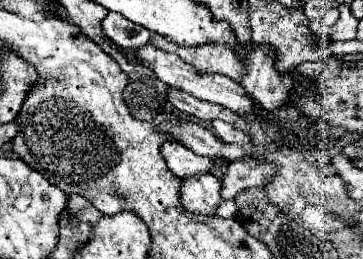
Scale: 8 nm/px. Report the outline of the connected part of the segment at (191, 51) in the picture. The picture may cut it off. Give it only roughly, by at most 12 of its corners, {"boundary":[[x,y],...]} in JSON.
{"boundary":[[161,34],[153,46],[179,54],[207,74],[245,76],[243,58],[227,44],[179,46]]}

